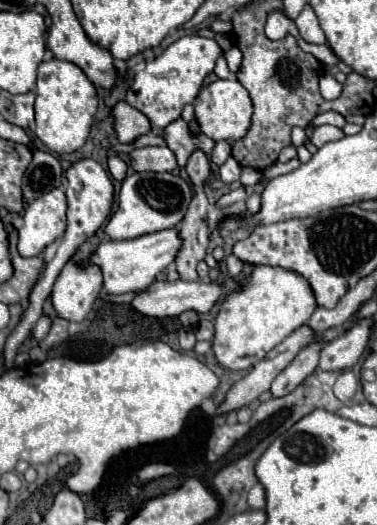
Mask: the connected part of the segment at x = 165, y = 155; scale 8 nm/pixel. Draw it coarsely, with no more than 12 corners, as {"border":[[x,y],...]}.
{"border":[[167,146],[131,154],[137,172],[173,172],[175,154]]}

